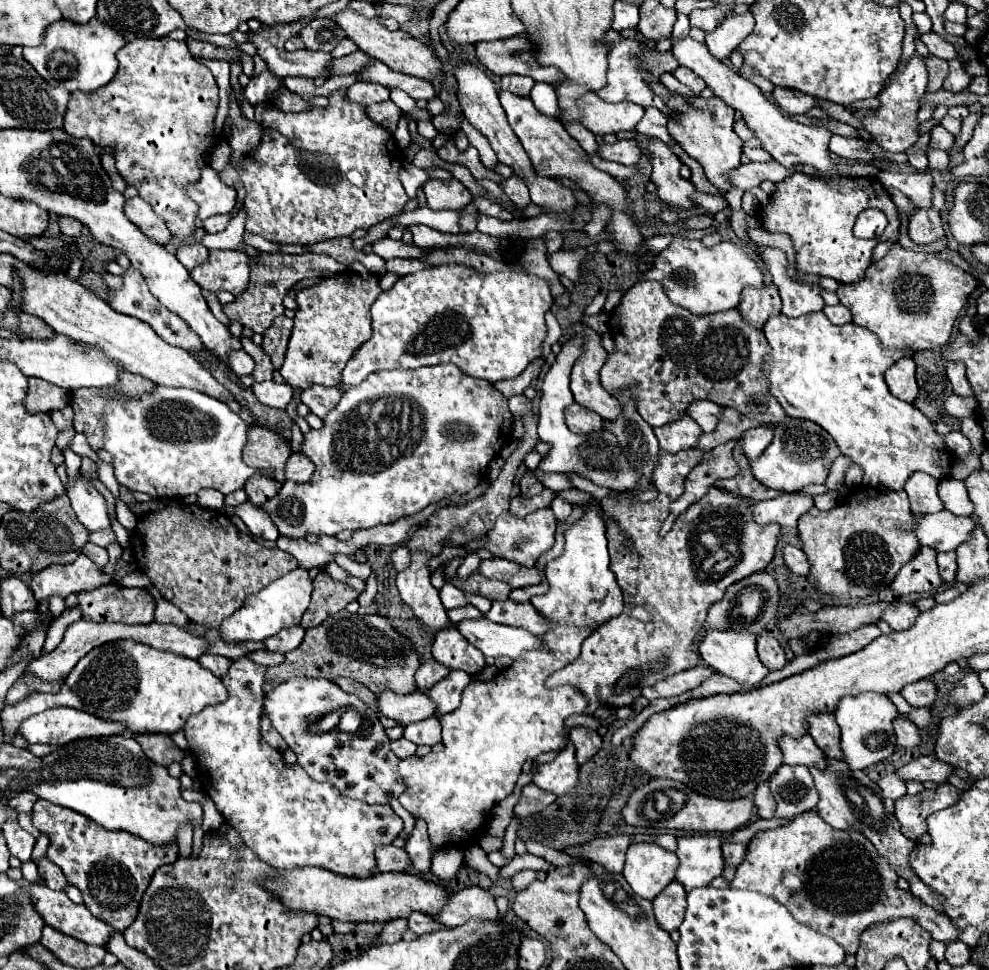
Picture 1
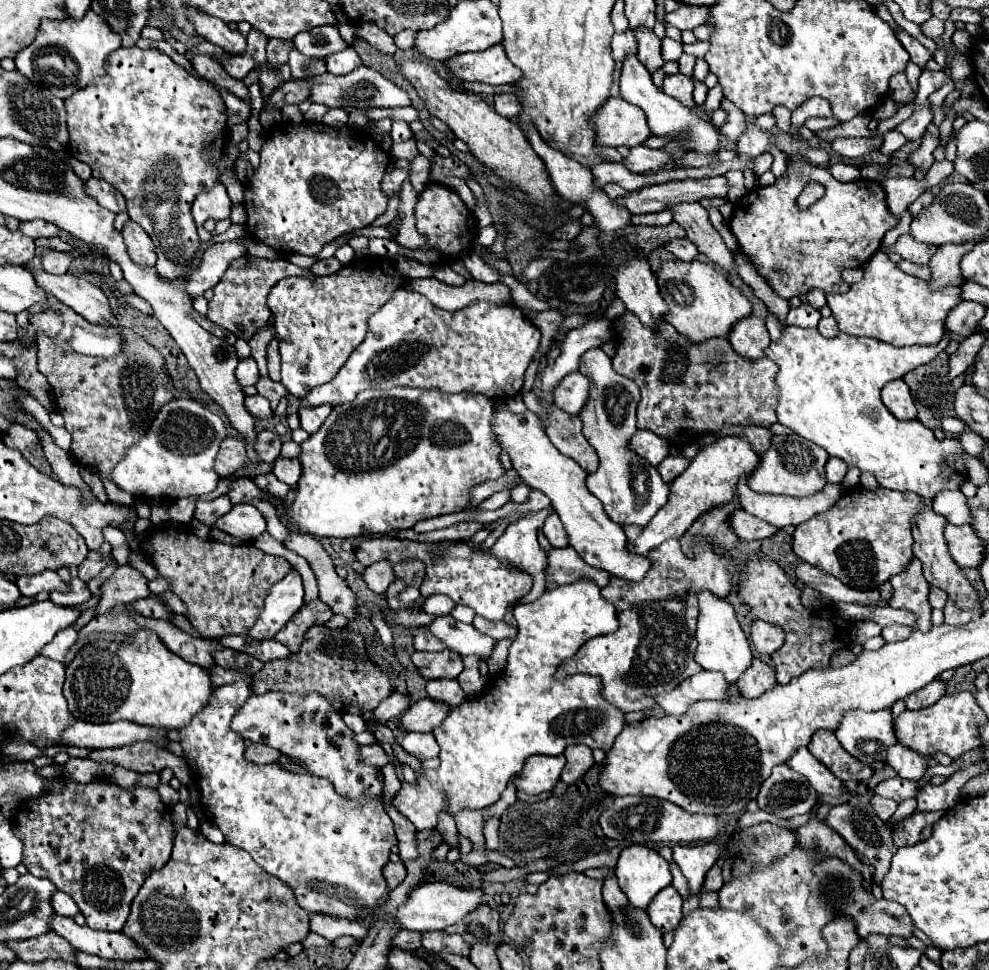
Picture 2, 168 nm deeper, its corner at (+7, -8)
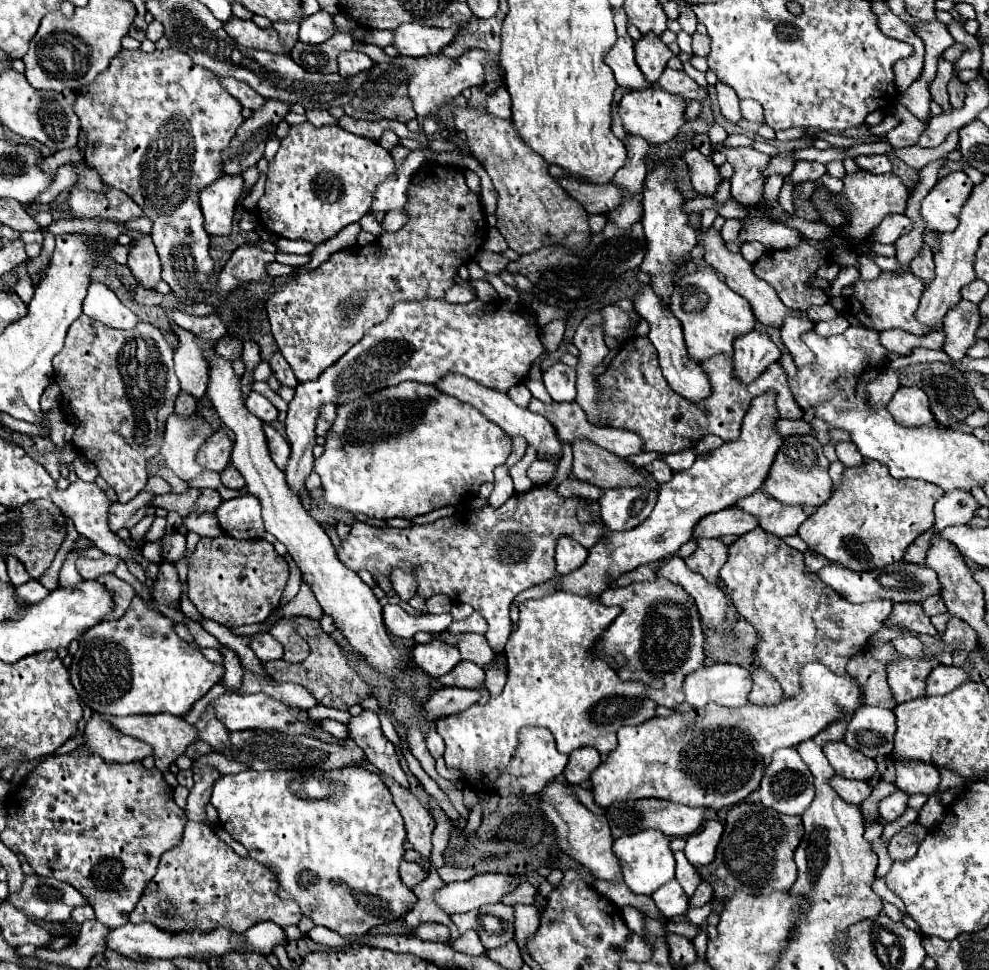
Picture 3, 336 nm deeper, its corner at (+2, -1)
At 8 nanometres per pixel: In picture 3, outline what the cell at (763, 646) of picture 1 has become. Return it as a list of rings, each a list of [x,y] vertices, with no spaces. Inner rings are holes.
[[[756,669],[752,673],[752,679],[754,679],[754,687],[750,691],[750,703],[774,705],[782,701],[782,687],[774,677],[770,677],[770,673],[766,673],[764,669]]]

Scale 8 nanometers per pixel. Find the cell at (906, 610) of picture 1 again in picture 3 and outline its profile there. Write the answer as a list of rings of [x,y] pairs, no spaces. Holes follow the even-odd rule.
[[[904,635],[904,637],[900,637],[900,639],[894,639],[892,643],[894,643],[896,651],[898,651],[898,653],[902,653],[902,655],[906,655],[906,657],[916,659],[916,657],[920,657],[920,655],[922,655],[922,641],[920,641],[920,639],[916,639],[916,637]]]

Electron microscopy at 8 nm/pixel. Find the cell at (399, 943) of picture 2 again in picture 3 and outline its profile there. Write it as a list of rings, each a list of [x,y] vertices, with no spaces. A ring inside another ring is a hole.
[[[424,923],[418,927],[416,937],[424,939],[424,941],[446,941],[446,939],[450,939],[450,929],[440,923]]]

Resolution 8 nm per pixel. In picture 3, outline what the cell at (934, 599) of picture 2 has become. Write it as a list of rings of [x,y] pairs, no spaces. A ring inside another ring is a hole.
[[[934,595],[934,597],[926,599],[926,601],[922,603],[922,609],[924,609],[924,613],[926,613],[928,617],[938,615],[938,613],[946,613],[946,605],[944,605],[942,597],[938,597],[938,595]]]

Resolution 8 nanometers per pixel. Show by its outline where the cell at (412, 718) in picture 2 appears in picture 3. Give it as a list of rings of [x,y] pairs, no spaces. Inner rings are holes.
[[[442,687],[430,695],[430,703],[424,705],[424,715],[428,721],[436,721],[442,715],[462,713],[482,697],[480,689],[458,689],[458,687]]]

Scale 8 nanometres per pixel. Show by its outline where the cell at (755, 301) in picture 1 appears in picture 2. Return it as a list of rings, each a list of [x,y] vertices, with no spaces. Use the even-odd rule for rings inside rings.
[[[747,316],[737,322],[729,334],[729,342],[733,344],[735,352],[743,358],[763,358],[763,350],[769,346],[771,338],[765,328],[765,320],[757,316]]]

